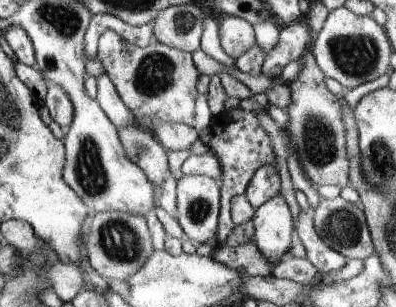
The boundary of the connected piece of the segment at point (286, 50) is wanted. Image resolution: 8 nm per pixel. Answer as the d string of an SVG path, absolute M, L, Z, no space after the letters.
M301 19L294 24L282 26L276 49L272 49L265 57L262 75L268 79L282 75L292 61L301 60L304 51L308 51L310 45L313 45L312 33L310 25L305 20Z

